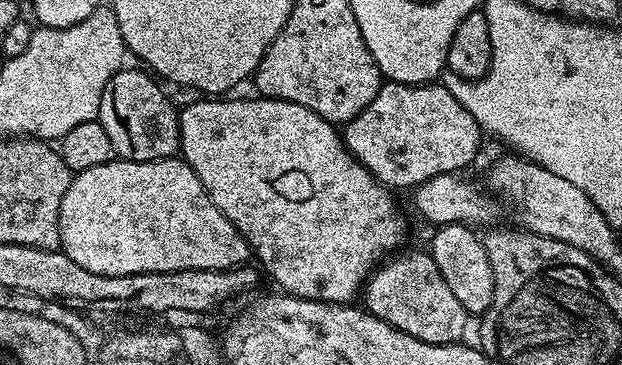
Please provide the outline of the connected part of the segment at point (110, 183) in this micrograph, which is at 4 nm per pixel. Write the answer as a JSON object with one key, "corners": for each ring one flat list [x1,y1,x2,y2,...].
{"corners":[[181,157,165,158,155,162,127,162,111,160,104,164,96,164,96,168,77,171,68,184,68,192,64,192,64,200,60,202,60,236,61,253,67,254,80,268,88,268,88,272,96,272,100,276,128,276,140,272,184,272,185,270,230,270,233,266,245,266,251,261,250,245,244,240,242,233,212,204,204,184,192,172,192,168]]}

